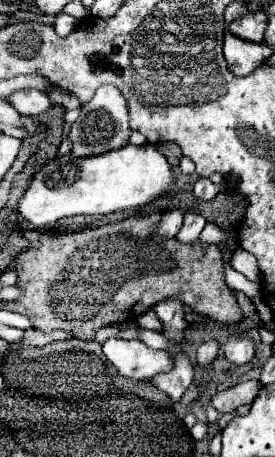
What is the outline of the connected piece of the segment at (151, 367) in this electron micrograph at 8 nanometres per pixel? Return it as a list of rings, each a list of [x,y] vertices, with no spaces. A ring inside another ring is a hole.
[[[117,337],[103,345],[103,353],[119,375],[129,379],[149,379],[159,371],[169,371],[173,363],[165,351],[153,351],[143,341],[125,341]]]

